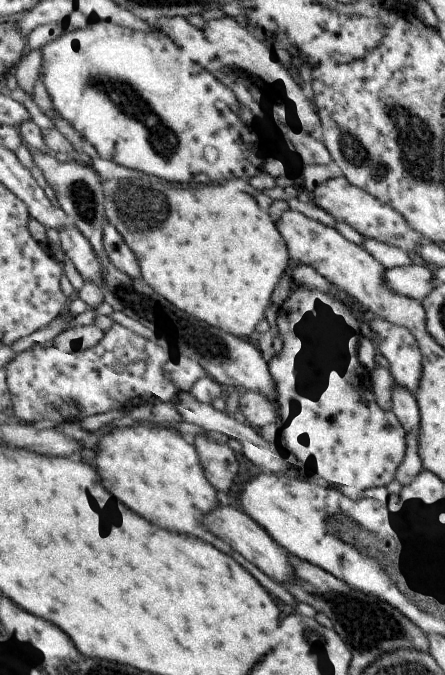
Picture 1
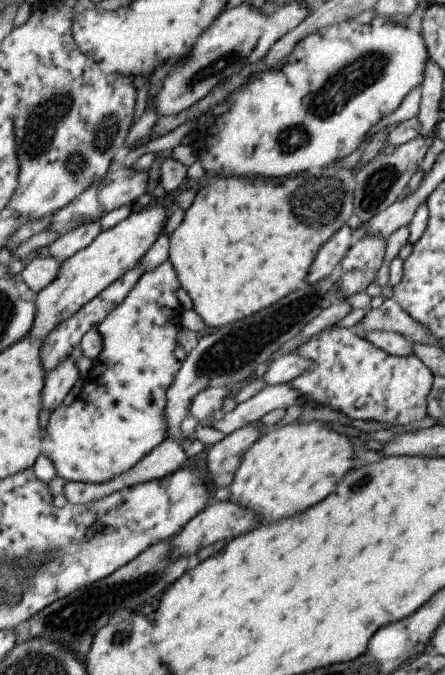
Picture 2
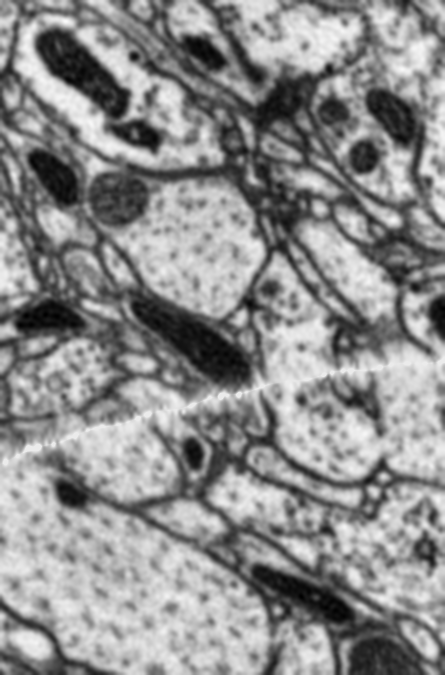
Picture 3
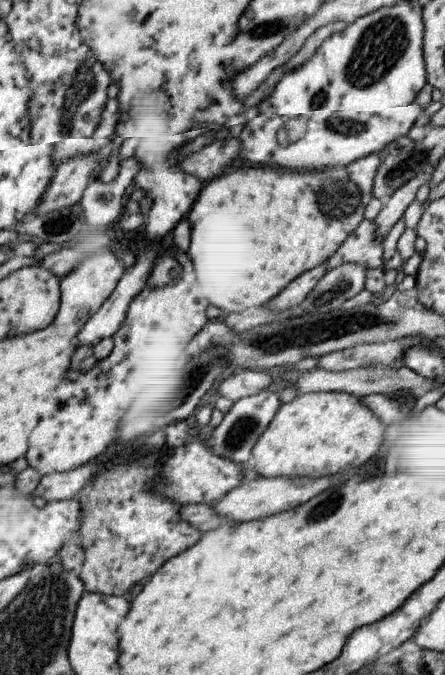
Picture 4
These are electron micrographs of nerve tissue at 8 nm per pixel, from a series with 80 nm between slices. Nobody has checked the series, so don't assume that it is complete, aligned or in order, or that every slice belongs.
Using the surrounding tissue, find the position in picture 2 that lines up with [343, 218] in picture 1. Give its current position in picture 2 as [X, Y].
[109, 214]

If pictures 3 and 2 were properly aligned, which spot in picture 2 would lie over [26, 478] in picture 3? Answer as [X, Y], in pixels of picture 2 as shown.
[398, 477]

